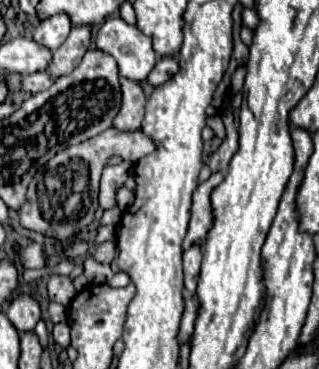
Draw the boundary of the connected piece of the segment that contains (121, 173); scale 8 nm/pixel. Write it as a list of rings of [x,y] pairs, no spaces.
[[[122,162],[118,166],[106,166],[104,168],[104,172],[100,176],[100,194],[98,194],[100,208],[108,210],[108,208],[114,208],[116,206],[114,194],[116,194],[118,188],[124,186],[124,180],[128,178],[130,168],[132,168],[132,164],[128,164],[128,162]]]

